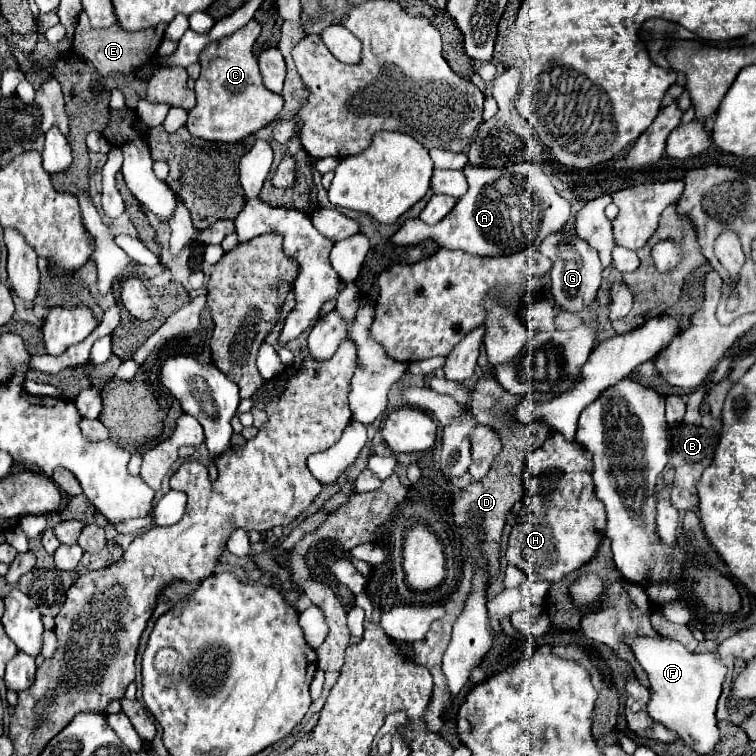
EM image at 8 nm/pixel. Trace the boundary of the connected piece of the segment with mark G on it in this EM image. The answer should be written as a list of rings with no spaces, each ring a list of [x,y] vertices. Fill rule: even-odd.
[[[558,230],[558,232],[552,232],[550,236],[546,236],[546,240],[542,240],[538,250],[554,262],[552,272],[550,272],[552,294],[562,308],[566,308],[568,312],[578,312],[594,302],[596,292],[602,284],[602,264],[598,260],[598,254],[594,252],[594,248],[590,248],[576,234]]]

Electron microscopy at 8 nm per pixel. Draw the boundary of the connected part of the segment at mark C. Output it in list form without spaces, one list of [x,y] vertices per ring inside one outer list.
[[[252,18],[234,34],[208,44],[200,52],[200,78],[196,80],[196,106],[188,112],[186,128],[192,136],[208,142],[236,144],[278,118],[282,96],[266,90],[252,54],[252,46],[260,34],[260,24]]]

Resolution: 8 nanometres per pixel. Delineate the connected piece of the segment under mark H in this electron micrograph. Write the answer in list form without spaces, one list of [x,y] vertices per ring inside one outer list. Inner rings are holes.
[[[552,432],[548,440],[528,456],[522,470],[522,482],[524,482],[522,510],[518,512],[508,538],[508,552],[506,552],[508,564],[526,570],[526,574],[540,574],[548,582],[560,582],[566,574],[578,570],[594,556],[604,536],[606,514],[602,502],[594,492],[590,470],[592,470],[590,452],[582,450],[578,442],[568,442],[560,432]]]

